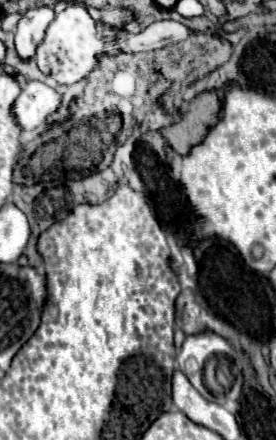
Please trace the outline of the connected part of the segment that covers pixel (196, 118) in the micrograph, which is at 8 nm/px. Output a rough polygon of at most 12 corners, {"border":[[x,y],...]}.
{"border":[[206,91],[182,109],[182,123],[160,131],[186,155],[220,121],[222,99]]}

